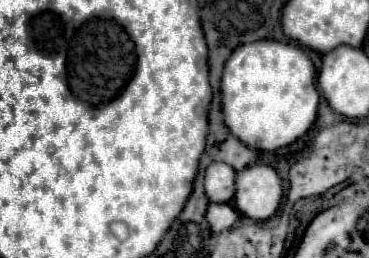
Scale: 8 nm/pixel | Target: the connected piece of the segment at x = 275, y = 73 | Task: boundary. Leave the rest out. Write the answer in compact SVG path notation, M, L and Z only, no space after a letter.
M277 40L241 44L225 62L221 78L225 124L253 150L277 150L293 144L315 122L318 106L313 62L293 44Z

